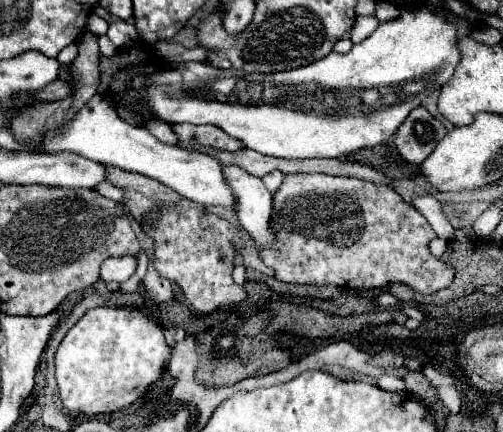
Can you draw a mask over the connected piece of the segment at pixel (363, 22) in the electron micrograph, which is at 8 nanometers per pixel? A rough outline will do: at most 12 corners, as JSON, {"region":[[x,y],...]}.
{"region":[[357,16],[351,42],[369,38],[379,20],[375,16]]}

